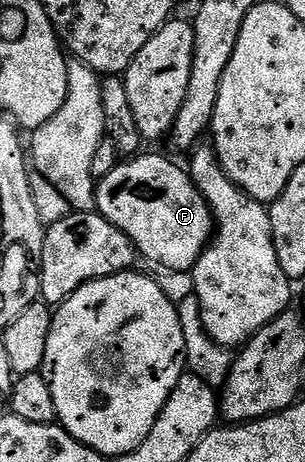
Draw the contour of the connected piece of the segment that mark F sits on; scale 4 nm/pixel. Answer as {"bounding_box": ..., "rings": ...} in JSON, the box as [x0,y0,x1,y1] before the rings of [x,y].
{"bounding_box":[96,154,213,271],"rings":[[[144,154],[122,161],[96,183],[96,213],[103,215],[112,226],[122,230],[132,240],[142,259],[150,258],[155,265],[162,266],[165,270],[192,271],[193,265],[201,259],[201,253],[213,237],[213,213],[199,188],[195,188],[184,165],[176,166],[171,159],[164,158],[161,154]]]}

